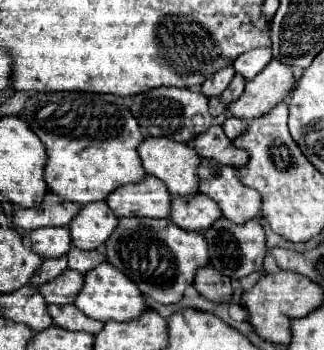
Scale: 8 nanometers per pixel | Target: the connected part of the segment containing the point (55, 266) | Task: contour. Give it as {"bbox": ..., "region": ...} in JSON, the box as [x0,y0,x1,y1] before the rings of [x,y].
{"bbox":[32,257,68,287],"region":[[[54,257],[54,259],[44,259],[42,261],[42,265],[40,265],[40,269],[36,269],[36,273],[34,273],[34,277],[32,277],[32,285],[36,287],[36,285],[42,285],[42,283],[46,283],[46,281],[50,281],[52,277],[58,277],[68,265],[68,257]]]}

